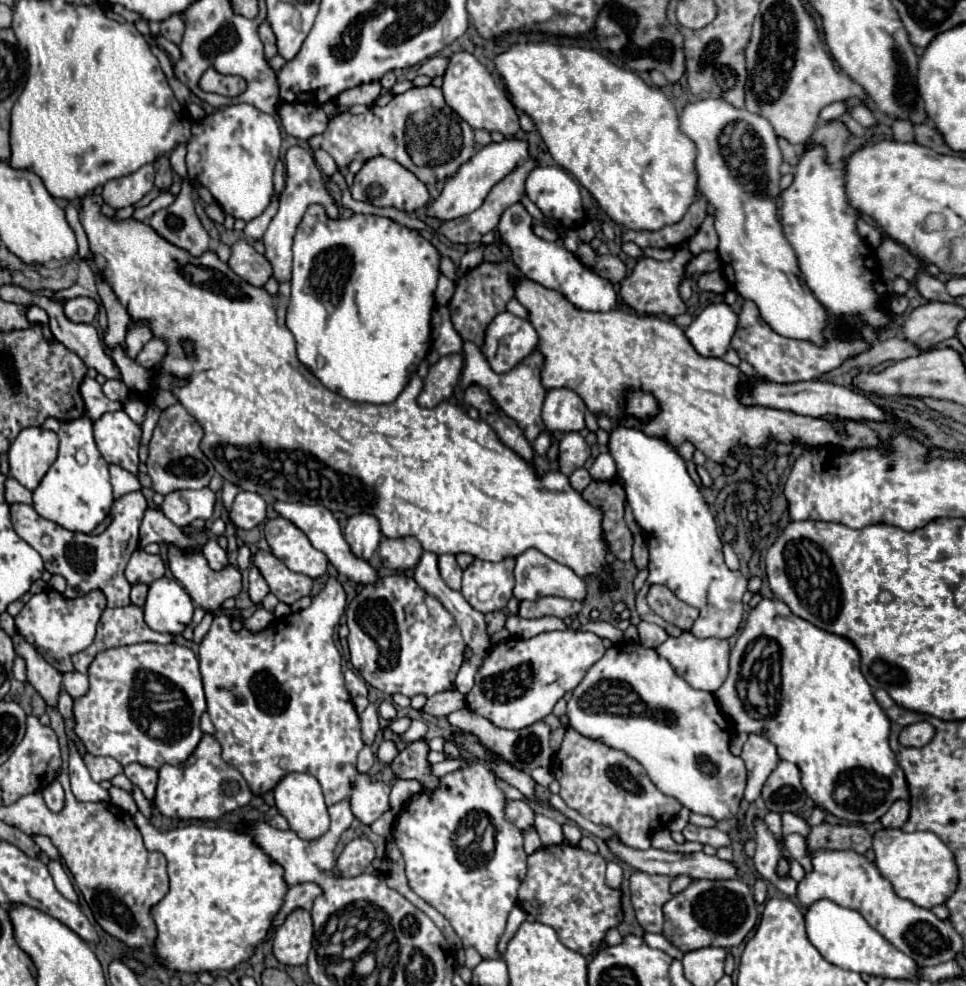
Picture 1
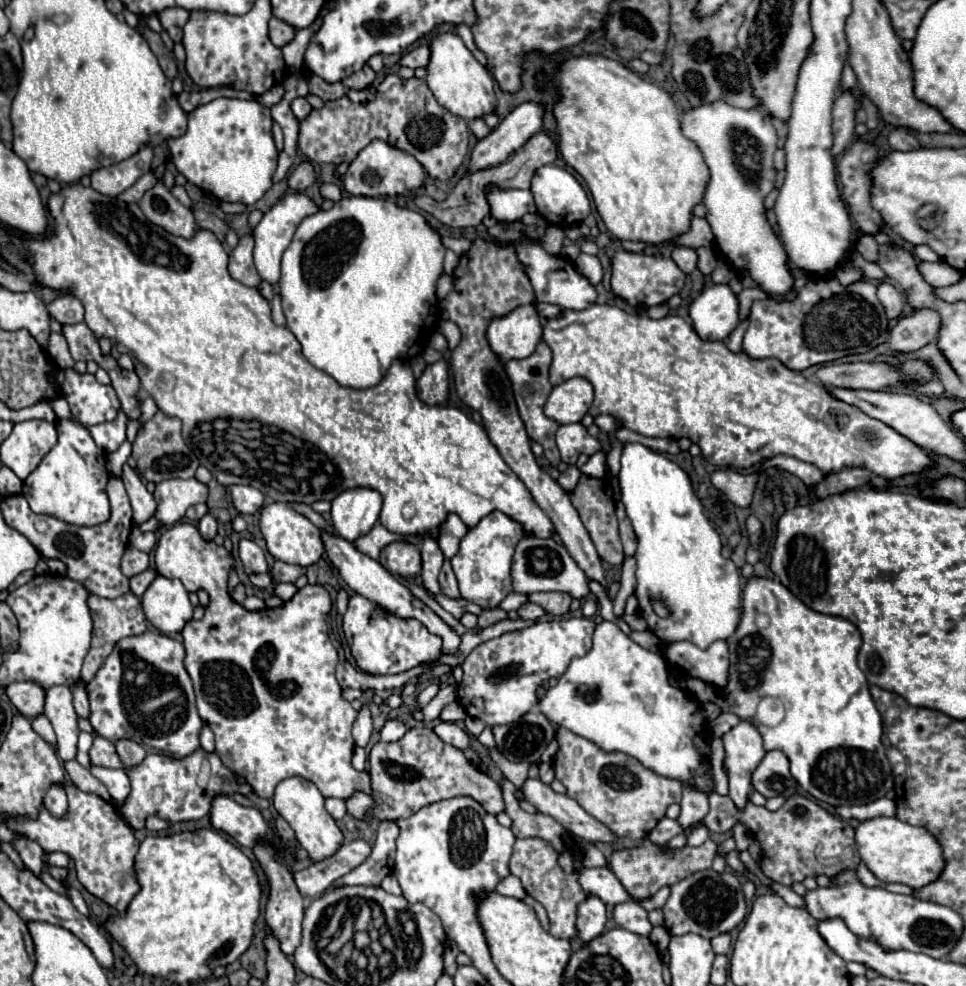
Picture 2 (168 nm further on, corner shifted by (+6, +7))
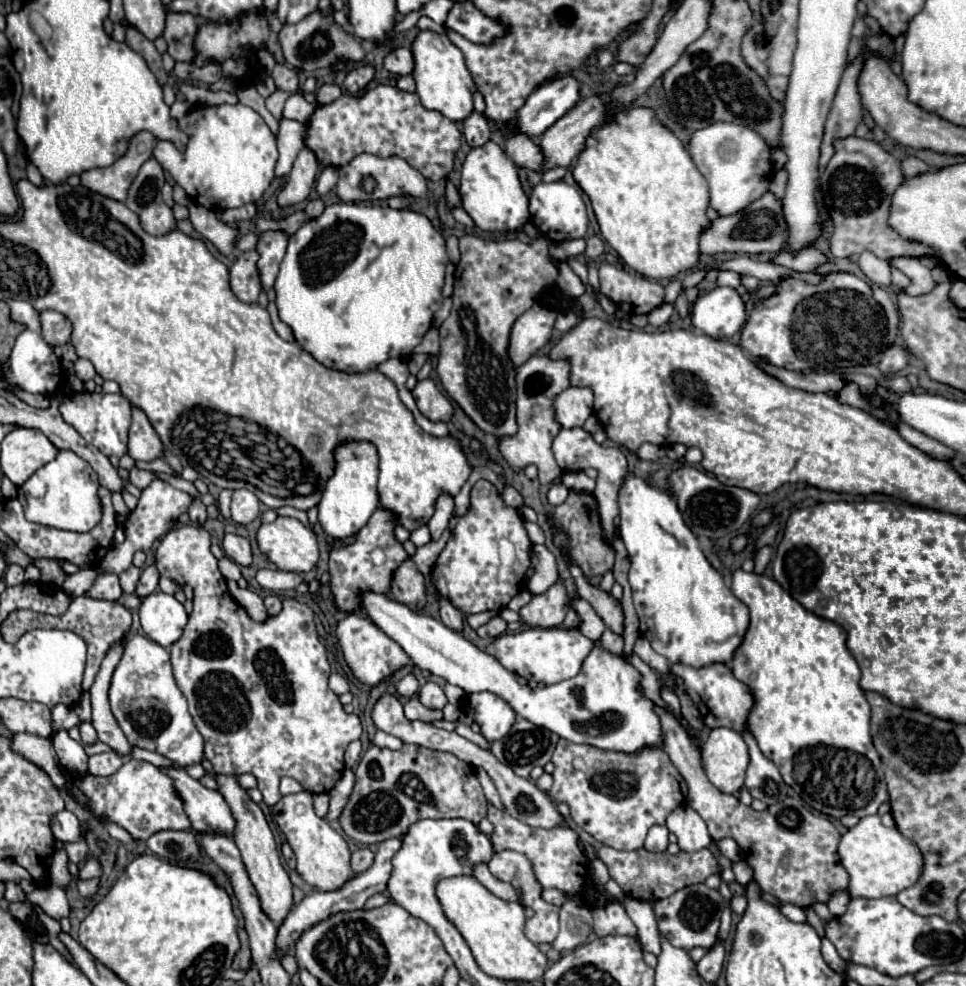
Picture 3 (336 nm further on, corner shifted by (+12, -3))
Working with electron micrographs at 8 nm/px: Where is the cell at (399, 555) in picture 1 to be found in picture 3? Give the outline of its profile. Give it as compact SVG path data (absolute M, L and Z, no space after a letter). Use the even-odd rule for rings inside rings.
M412 559L404 561L396 569L394 581L392 581L392 599L412 609L422 609L426 605L424 575L418 571Z

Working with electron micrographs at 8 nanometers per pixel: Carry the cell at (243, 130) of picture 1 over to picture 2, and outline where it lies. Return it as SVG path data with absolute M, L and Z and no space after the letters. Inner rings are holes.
M218 97L206 105L196 107L188 113L188 131L178 139L168 139L168 147L178 173L224 203L254 205L272 187L272 173L278 159L278 151L272 139L272 115L270 109L256 101Z

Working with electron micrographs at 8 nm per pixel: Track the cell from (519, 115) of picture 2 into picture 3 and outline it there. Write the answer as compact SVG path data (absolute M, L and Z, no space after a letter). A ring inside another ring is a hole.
M562 77L540 85L520 109L514 125L530 135L540 137L564 113L568 113L580 99L580 83L574 77Z

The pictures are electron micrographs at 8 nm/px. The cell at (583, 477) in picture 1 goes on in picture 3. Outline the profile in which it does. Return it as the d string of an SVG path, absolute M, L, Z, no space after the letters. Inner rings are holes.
M554 483L548 491L548 503L550 505L560 505L566 501L566 497L568 497L568 487L562 483Z

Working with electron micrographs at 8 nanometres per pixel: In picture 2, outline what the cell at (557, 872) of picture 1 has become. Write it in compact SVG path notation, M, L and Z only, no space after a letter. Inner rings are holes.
M538 837L518 839L514 843L514 855L510 859L510 873L516 875L522 881L526 893L530 897L534 897L546 909L548 919L550 919L550 933L560 939L572 939L572 937L576 937L578 905L582 901L586 901L586 897L588 897L588 893L580 887L580 881L578 881L584 865L576 857L574 871L566 873L560 867L558 857L560 857L560 853L544 839L538 839Z

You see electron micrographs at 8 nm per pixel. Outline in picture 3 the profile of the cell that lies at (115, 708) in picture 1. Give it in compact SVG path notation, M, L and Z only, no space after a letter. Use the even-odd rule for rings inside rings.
M144 635L130 637L112 675L110 707L130 745L156 751L180 767L202 763L204 739L198 733L182 691L176 685L170 653Z

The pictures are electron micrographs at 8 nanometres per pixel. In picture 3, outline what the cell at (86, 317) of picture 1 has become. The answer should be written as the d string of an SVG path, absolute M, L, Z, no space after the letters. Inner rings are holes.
M42 311L40 325L42 337L48 345L66 345L70 341L70 323L64 315L56 311Z

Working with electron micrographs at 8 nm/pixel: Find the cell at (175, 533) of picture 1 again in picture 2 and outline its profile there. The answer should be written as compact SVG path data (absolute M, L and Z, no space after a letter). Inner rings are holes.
M124 465L122 481L126 485L126 491L128 491L132 509L134 509L134 525L138 527L156 513L156 501L154 501L152 493L148 493L148 489L144 487L144 483L140 481L140 477L136 475L136 471L130 465Z

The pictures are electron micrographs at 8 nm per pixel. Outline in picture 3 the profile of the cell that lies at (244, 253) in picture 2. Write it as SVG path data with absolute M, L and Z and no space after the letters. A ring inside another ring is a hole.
M246 251L238 255L230 269L230 285L234 295L244 303L256 303L262 291L260 273L258 273L258 251Z

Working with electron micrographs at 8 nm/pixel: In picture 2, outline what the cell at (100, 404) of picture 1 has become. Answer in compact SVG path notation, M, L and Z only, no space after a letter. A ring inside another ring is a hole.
M64 369L62 391L72 415L86 427L114 421L120 409L114 389L110 385L100 385L90 373L80 375L74 369Z

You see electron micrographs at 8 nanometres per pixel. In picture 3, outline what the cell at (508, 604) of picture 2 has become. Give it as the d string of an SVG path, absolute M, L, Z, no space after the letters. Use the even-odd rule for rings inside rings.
M522 589L522 591L508 603L508 609L512 609L512 611L520 611L520 607L526 605L530 599L532 599L532 593L530 593L528 589Z

